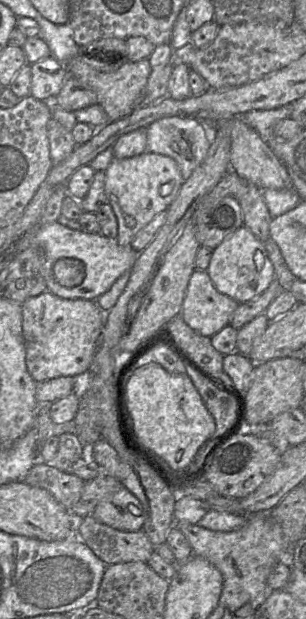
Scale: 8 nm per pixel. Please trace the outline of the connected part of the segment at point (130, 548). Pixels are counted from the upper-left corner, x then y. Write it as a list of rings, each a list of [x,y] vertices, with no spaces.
[[[92,515],[81,520],[78,538],[108,566],[129,562],[147,563],[155,546],[143,531],[123,532],[98,522]]]

